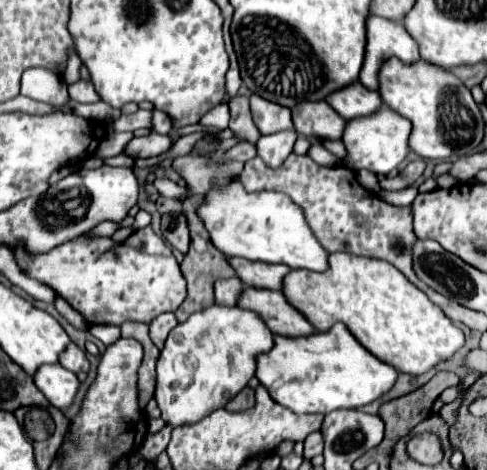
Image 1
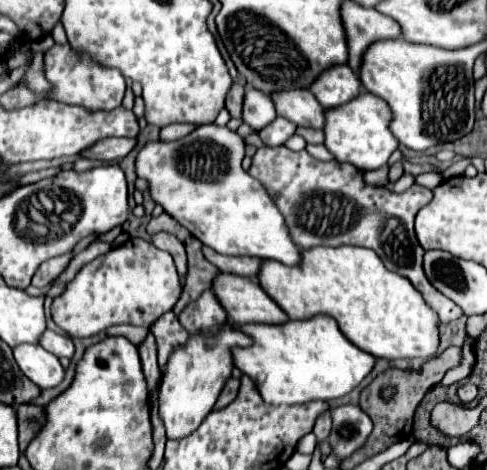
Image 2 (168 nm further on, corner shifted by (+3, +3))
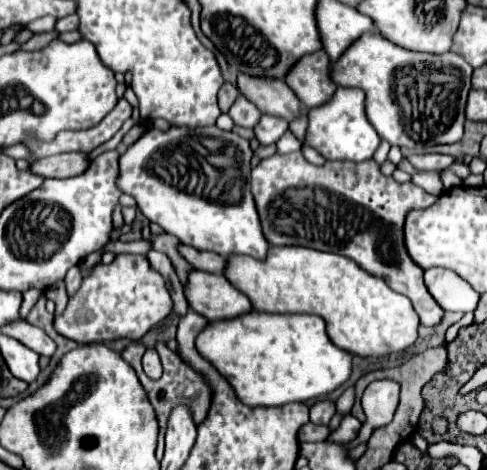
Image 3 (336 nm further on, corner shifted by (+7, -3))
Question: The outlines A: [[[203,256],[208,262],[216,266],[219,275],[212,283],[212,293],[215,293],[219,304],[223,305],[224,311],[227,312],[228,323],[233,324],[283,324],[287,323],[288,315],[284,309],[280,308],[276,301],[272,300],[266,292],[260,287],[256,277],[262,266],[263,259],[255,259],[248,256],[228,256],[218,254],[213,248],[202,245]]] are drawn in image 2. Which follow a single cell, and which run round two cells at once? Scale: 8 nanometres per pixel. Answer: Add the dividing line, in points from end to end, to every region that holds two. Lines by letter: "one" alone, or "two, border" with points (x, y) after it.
A: two, border (219, 272), (223, 271), (255, 278)

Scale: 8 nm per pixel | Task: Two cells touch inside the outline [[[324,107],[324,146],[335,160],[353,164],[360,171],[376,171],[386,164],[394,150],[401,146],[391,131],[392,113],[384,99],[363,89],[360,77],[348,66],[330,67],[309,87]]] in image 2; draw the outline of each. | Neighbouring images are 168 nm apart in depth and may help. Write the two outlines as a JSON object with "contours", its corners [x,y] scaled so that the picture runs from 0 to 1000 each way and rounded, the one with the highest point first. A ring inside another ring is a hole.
{"contours":[[[[713,134],[674,145],[634,189],[667,234],[704,228],[747,194],[739,164]]],[[[749,191],[721,219],[669,234],[665,253],[665,311],[688,340],[725,349],[739,364],[772,364],[772,357],[786,355],[805,323],[823,313],[803,279],[805,240],[797,219]]]]}

